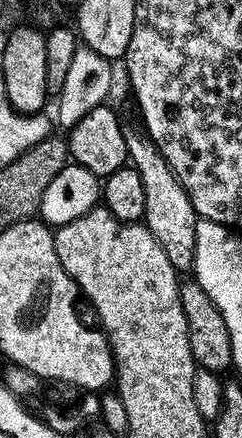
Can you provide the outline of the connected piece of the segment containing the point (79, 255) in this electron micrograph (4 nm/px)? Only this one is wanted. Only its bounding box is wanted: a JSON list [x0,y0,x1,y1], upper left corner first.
[54,206,199,420]

